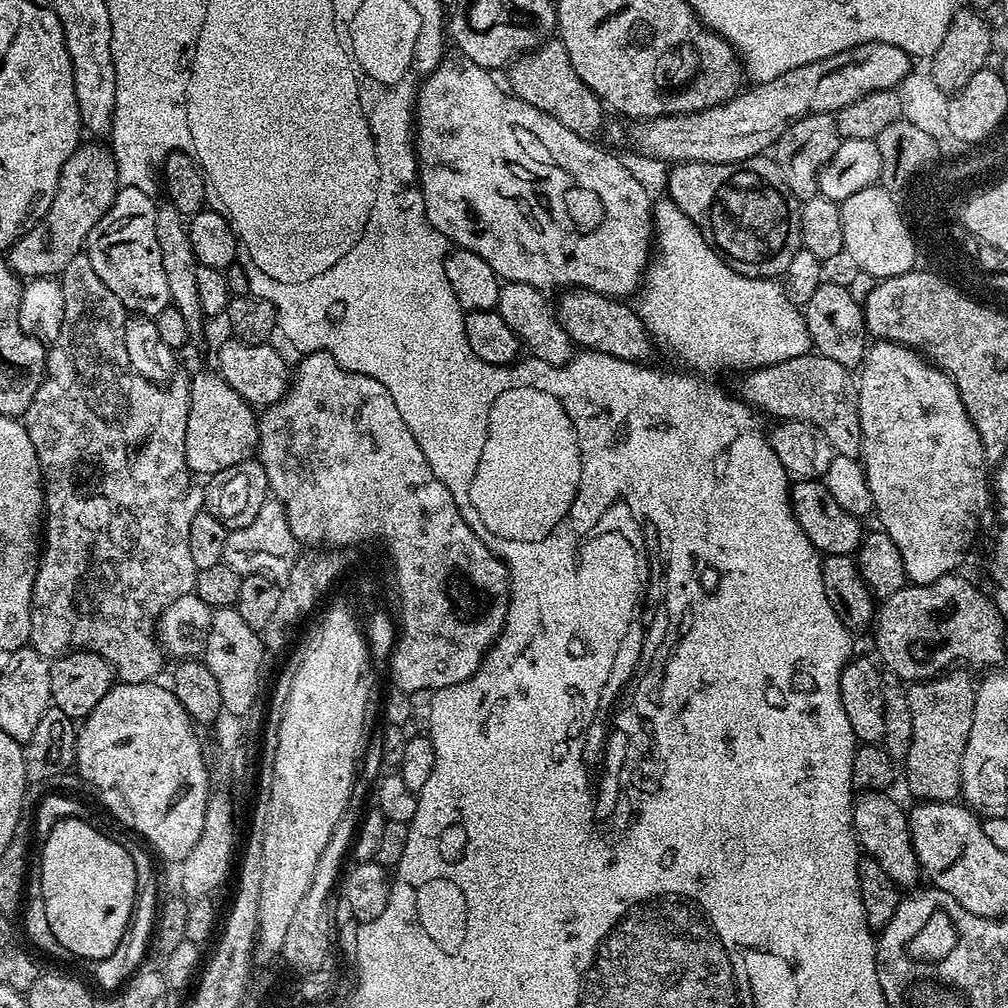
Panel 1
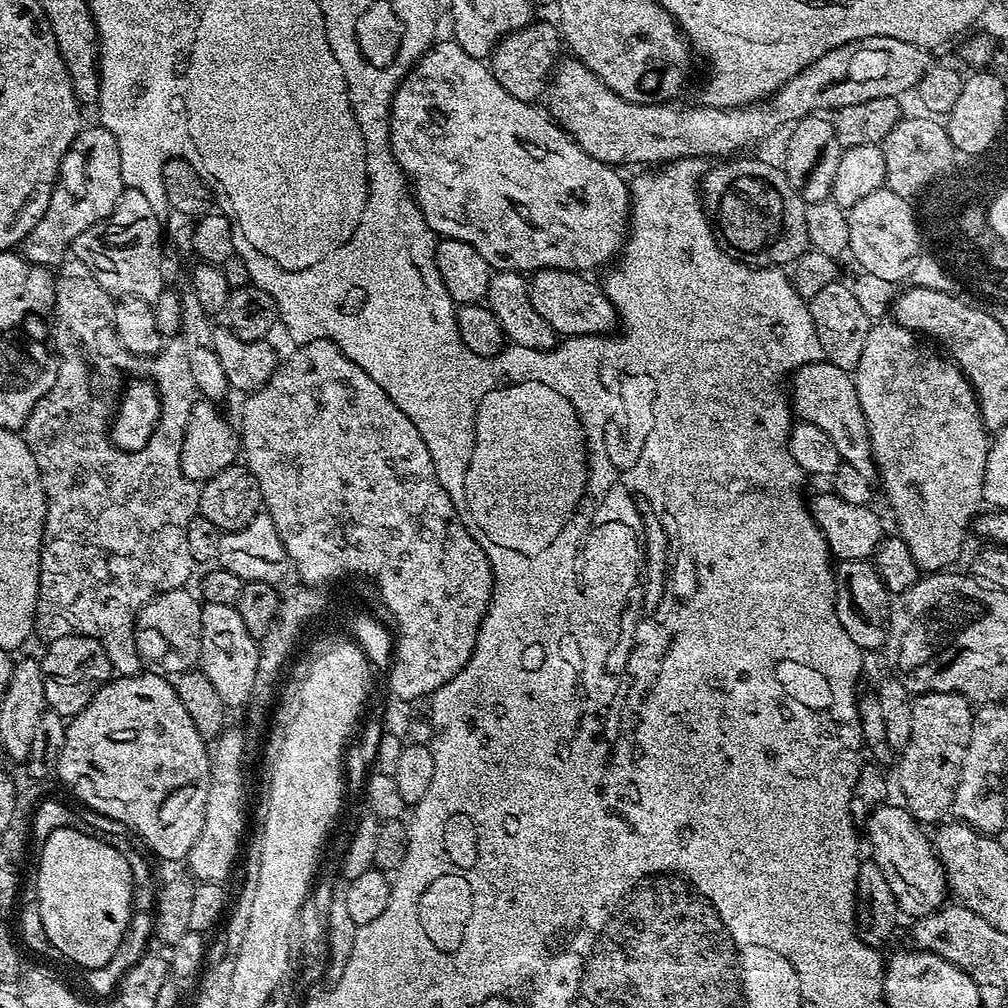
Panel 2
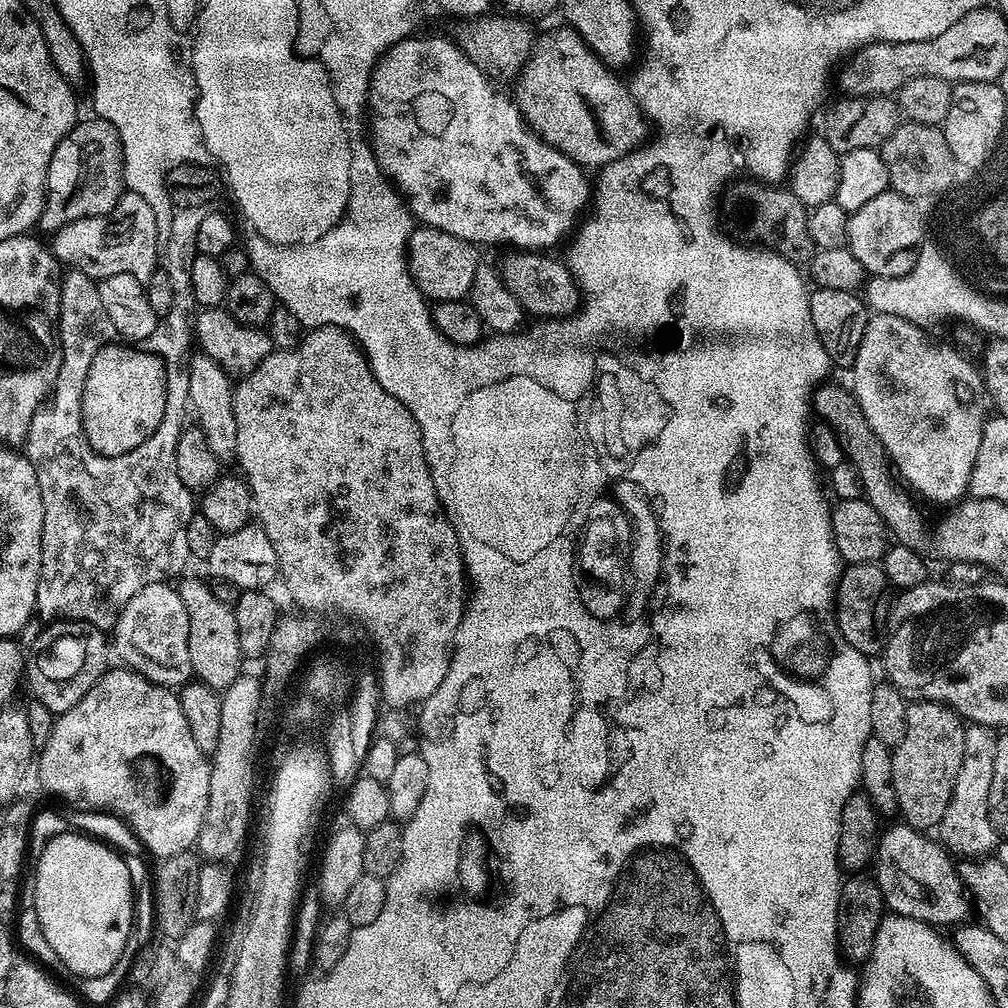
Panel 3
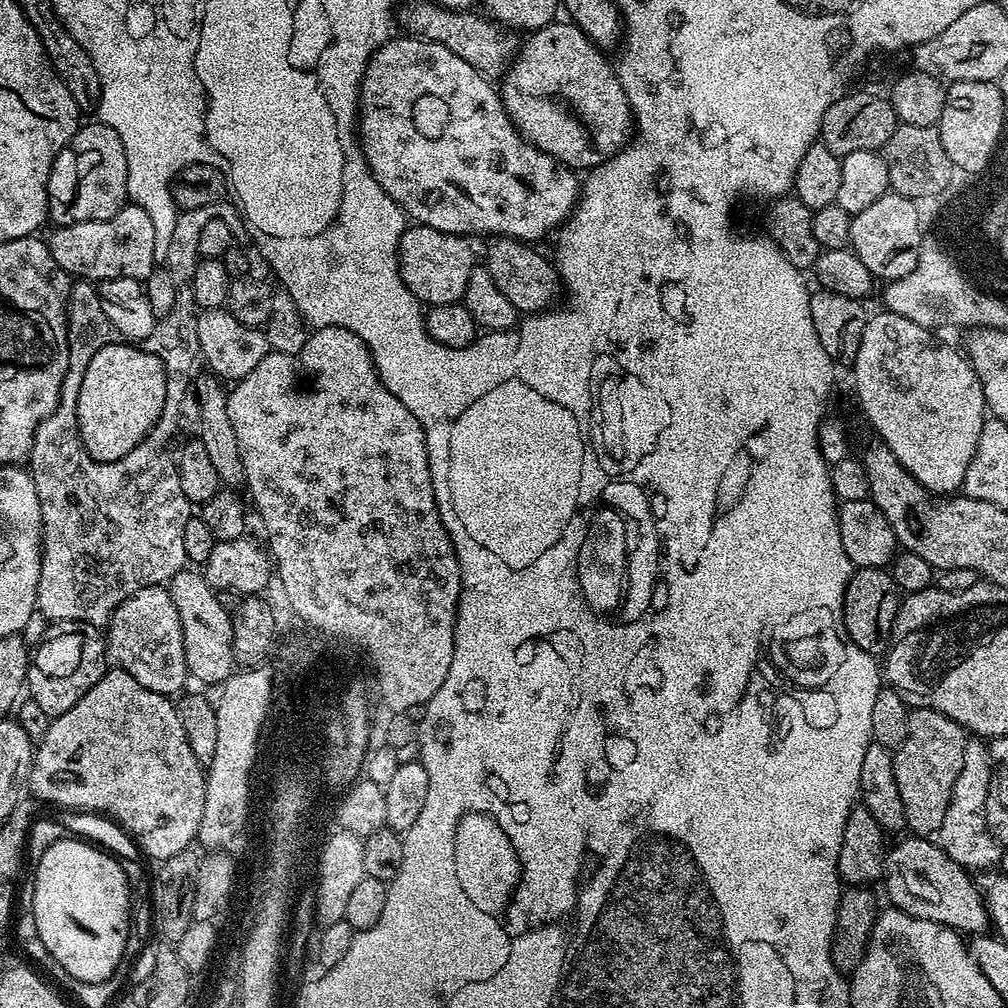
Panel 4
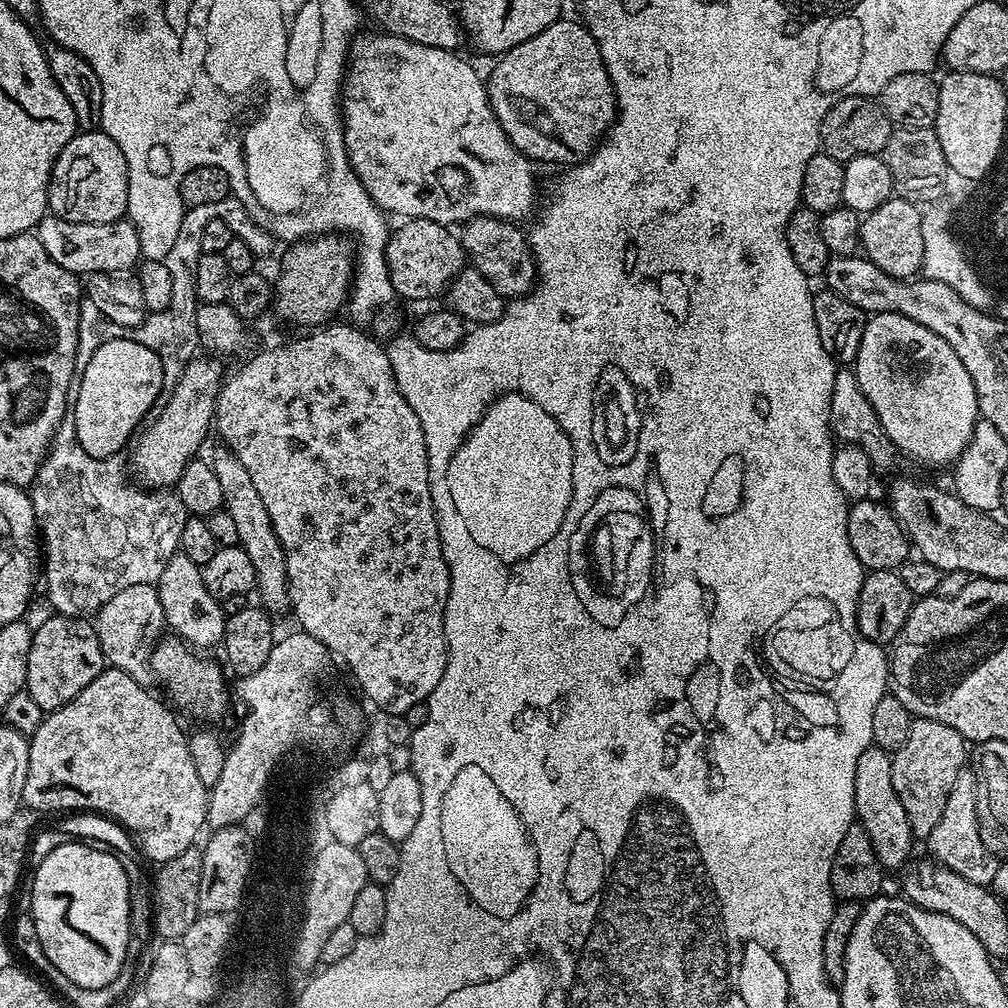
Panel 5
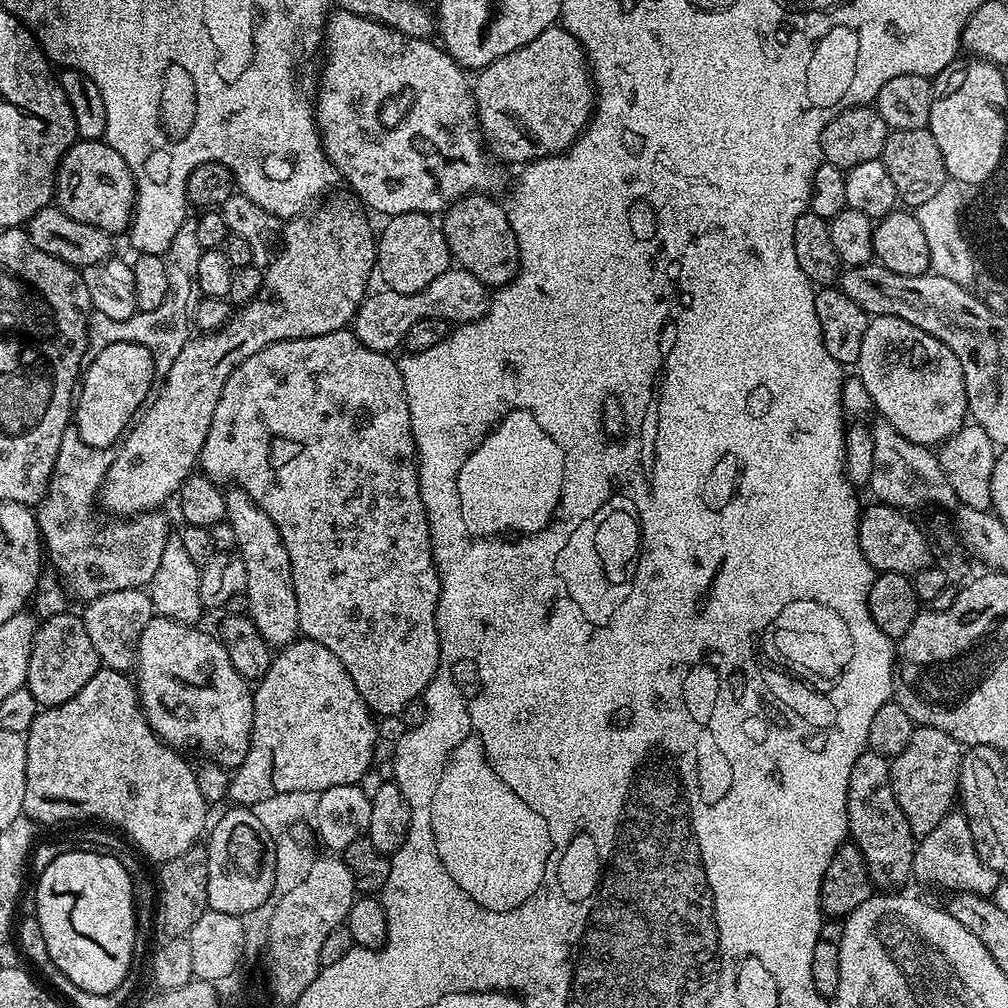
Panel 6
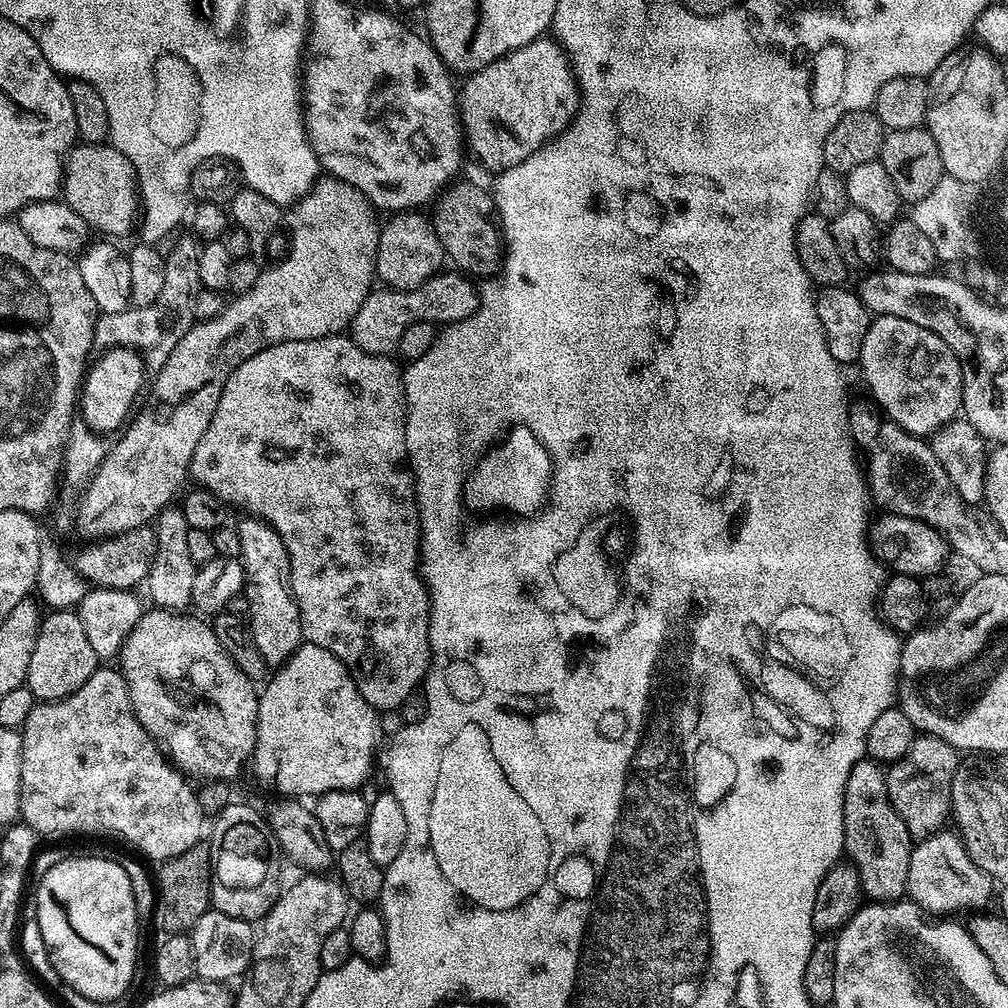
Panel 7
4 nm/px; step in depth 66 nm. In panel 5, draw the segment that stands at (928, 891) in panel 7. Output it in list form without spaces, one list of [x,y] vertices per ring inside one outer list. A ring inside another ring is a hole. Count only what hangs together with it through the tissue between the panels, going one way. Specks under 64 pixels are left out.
[[[965,770],[958,774],[954,787],[950,789],[950,799],[946,801],[946,810],[942,810],[942,818],[934,825],[934,830],[926,838],[931,859],[937,864],[954,870],[954,874],[962,874],[975,884],[991,885],[994,874],[998,874],[1001,861],[982,842],[980,823],[978,822],[978,798],[976,785],[978,781],[975,771]]]

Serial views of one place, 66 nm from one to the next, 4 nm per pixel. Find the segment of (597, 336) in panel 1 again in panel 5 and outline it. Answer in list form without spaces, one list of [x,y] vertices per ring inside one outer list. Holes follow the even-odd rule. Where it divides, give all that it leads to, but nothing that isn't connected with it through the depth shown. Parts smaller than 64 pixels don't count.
[[[476,216],[464,221],[459,229],[460,244],[471,267],[476,268],[505,298],[527,296],[538,283],[536,259],[532,256],[532,246],[528,243],[525,229],[511,220],[495,220],[493,216]]]

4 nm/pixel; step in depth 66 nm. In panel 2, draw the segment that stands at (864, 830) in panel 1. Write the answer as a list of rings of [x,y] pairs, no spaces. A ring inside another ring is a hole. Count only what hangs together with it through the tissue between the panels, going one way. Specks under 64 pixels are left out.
[[[885,802],[867,818],[868,844],[872,847],[871,863],[882,870],[891,893],[905,917],[919,918],[944,907],[950,896],[947,874],[933,848],[933,841],[925,829],[899,803]]]

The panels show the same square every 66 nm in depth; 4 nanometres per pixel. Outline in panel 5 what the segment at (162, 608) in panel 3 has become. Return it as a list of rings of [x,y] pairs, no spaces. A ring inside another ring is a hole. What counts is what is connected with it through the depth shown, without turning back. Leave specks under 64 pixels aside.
[[[153,585],[126,586],[126,590],[114,594],[114,598],[110,598],[110,602],[96,613],[94,627],[104,659],[111,667],[130,674],[130,678],[139,684],[148,686],[153,683],[152,651],[166,632],[162,602]]]

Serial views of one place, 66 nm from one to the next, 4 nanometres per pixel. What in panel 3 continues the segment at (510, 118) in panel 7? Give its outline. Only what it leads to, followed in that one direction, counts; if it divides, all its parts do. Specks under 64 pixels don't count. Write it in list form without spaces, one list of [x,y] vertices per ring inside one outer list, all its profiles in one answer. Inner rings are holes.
[[[561,26],[535,41],[532,55],[515,81],[514,99],[533,131],[548,144],[566,154],[585,169],[599,170],[604,165],[629,156],[649,139],[650,120],[632,97],[629,85],[619,80],[617,73],[599,60],[573,28]]]

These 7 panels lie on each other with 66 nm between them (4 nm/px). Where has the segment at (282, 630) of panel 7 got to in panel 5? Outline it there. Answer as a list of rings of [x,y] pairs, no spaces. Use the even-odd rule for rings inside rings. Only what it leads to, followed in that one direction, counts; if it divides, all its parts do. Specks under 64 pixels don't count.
[[[219,446],[210,455],[210,463],[214,474],[218,474],[218,482],[222,486],[224,499],[223,511],[234,518],[238,529],[240,544],[250,557],[256,575],[255,591],[260,592],[259,603],[269,613],[277,614],[289,607],[288,575],[286,574],[286,554],[282,550],[282,542],[278,534],[274,534],[274,526],[270,522],[270,514],[266,514],[266,506],[262,503],[262,494],[258,494],[258,486],[254,486],[254,478],[250,478],[250,470],[238,462],[238,458],[227,446]]]

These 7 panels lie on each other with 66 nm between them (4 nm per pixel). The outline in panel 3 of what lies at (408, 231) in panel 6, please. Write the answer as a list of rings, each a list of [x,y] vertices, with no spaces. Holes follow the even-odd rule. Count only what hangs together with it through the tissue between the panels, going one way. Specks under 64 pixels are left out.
[[[420,226],[408,240],[409,271],[429,301],[462,300],[471,293],[474,274],[478,274],[478,266],[482,263],[482,256],[476,252],[479,252],[477,245],[462,238],[454,238],[454,234]]]

